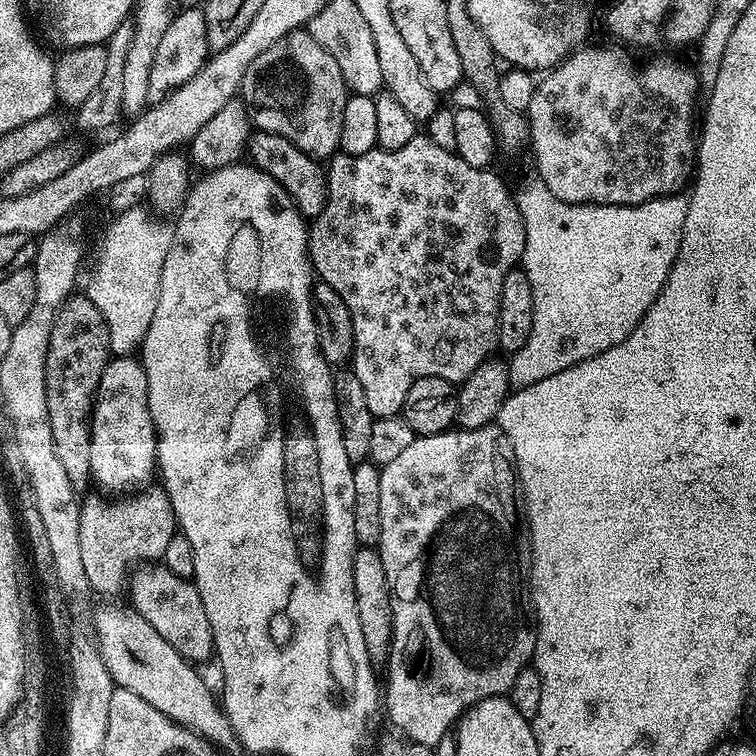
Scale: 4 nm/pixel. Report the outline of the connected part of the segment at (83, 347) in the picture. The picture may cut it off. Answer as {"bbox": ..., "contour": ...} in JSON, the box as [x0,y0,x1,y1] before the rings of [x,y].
{"bbox":[46,294,110,494],"contour":[[[84,294],[69,296],[56,315],[54,330],[50,330],[50,346],[46,350],[46,410],[50,414],[54,450],[58,450],[63,468],[80,494],[89,491],[92,406],[102,370],[110,359],[110,346],[106,319],[94,302]]]}

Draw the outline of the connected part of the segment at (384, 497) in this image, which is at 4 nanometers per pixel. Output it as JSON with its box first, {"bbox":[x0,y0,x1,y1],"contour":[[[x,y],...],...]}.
{"bbox":[378,423,536,748],"contour":[[[491,423],[491,424],[487,424],[487,425],[485,425],[485,427],[484,427],[484,428],[480,428],[480,429],[466,429],[466,428],[462,428],[462,427],[457,427],[457,428],[456,428],[456,429],[455,429],[455,430],[449,430],[449,431],[446,431],[446,432],[439,432],[439,433],[438,433],[438,434],[434,434],[434,435],[433,435],[433,436],[416,436],[416,437],[415,437],[415,439],[414,439],[414,440],[413,440],[413,441],[412,441],[412,442],[410,442],[410,446],[407,446],[407,448],[406,448],[406,450],[405,450],[405,451],[403,451],[403,453],[402,453],[402,454],[401,454],[401,455],[399,455],[399,457],[398,457],[398,458],[396,458],[396,459],[394,459],[394,462],[390,462],[390,464],[389,464],[389,465],[386,465],[386,466],[384,466],[384,467],[381,467],[381,468],[380,468],[380,485],[381,485],[381,486],[382,486],[382,495],[381,495],[381,505],[382,505],[382,534],[381,534],[381,535],[380,535],[380,543],[379,543],[379,545],[378,545],[378,551],[379,551],[379,553],[380,553],[380,557],[381,557],[381,558],[382,558],[382,566],[383,566],[383,567],[384,567],[384,573],[385,573],[385,574],[386,574],[386,582],[387,582],[387,583],[388,583],[388,591],[389,591],[389,592],[391,592],[391,593],[392,593],[392,646],[391,646],[391,649],[390,649],[390,653],[389,653],[389,658],[388,658],[388,660],[387,660],[387,662],[386,662],[386,667],[388,667],[388,688],[387,688],[387,684],[386,684],[386,691],[385,691],[385,692],[384,692],[384,693],[383,693],[383,696],[382,696],[382,704],[383,704],[383,707],[385,707],[385,706],[386,706],[386,707],[388,707],[388,716],[389,716],[389,718],[390,718],[390,719],[392,719],[392,724],[393,724],[393,726],[394,726],[394,727],[396,727],[396,728],[397,728],[397,730],[398,730],[398,731],[400,731],[400,732],[401,732],[401,734],[402,734],[402,735],[404,735],[404,736],[409,736],[409,737],[408,737],[408,738],[407,738],[407,739],[408,739],[408,740],[409,740],[409,741],[411,741],[411,743],[414,743],[414,744],[421,744],[421,745],[422,745],[422,746],[430,746],[430,747],[431,747],[431,748],[436,748],[436,747],[437,747],[437,746],[439,746],[439,745],[440,745],[440,743],[441,743],[441,742],[443,742],[443,740],[444,740],[444,739],[445,739],[445,738],[446,738],[446,737],[447,737],[447,736],[448,736],[448,735],[449,735],[449,732],[450,732],[450,729],[451,729],[451,728],[452,728],[452,727],[453,727],[453,725],[455,725],[455,724],[456,724],[456,723],[457,723],[457,721],[459,721],[459,719],[460,719],[460,717],[461,717],[461,716],[463,716],[463,715],[464,715],[464,713],[465,713],[465,712],[467,712],[467,711],[468,711],[468,709],[469,709],[469,708],[472,708],[472,707],[474,707],[474,705],[475,705],[475,704],[477,704],[477,703],[478,703],[478,702],[482,702],[482,701],[483,701],[483,700],[485,700],[485,699],[486,699],[486,698],[490,698],[490,697],[491,697],[491,696],[504,696],[504,695],[505,695],[505,694],[508,694],[508,693],[511,693],[511,690],[512,690],[512,687],[513,687],[513,686],[514,686],[514,678],[518,678],[518,674],[519,674],[519,673],[520,673],[520,672],[521,672],[521,670],[522,670],[522,669],[524,669],[524,668],[526,668],[526,667],[529,667],[529,664],[530,664],[530,661],[531,661],[531,660],[532,660],[532,659],[533,659],[533,657],[535,657],[535,655],[536,655],[536,625],[535,625],[535,623],[534,623],[534,609],[533,609],[533,606],[532,606],[532,602],[531,602],[531,599],[530,599],[530,541],[529,541],[529,538],[528,538],[528,533],[527,533],[527,531],[526,531],[526,516],[525,516],[525,513],[524,513],[524,512],[523,512],[523,511],[522,511],[522,504],[521,504],[521,501],[520,501],[520,500],[519,500],[519,499],[518,499],[518,477],[517,477],[517,474],[516,474],[516,461],[515,461],[515,460],[513,460],[513,459],[512,459],[512,447],[511,447],[511,446],[510,446],[510,442],[509,442],[509,441],[508,441],[508,439],[507,439],[507,438],[506,438],[506,434],[505,434],[505,433],[504,433],[504,432],[503,432],[503,430],[501,430],[501,429],[500,429],[500,427],[498,427],[498,426],[497,426],[497,425],[496,425],[496,424],[495,424],[495,423]]]}

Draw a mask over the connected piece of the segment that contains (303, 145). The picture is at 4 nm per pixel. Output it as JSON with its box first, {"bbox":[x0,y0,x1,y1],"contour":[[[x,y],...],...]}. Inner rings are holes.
{"bbox":[239,30,350,158],"contour":[[[306,30],[291,32],[267,48],[246,70],[239,95],[261,132],[278,134],[313,158],[328,158],[340,147],[342,110],[350,95],[338,62]]]}

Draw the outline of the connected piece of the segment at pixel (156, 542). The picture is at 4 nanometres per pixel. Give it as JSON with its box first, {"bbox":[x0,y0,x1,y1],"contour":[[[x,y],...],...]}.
{"bbox":[81,486,178,592],"contour":[[[152,486],[145,487],[135,494],[121,495],[124,496],[121,500],[108,501],[100,496],[89,495],[89,500],[85,499],[81,503],[82,566],[86,569],[88,588],[91,591],[116,592],[123,584],[125,587],[133,565],[137,562],[159,561],[170,538],[178,534],[174,506],[170,504],[168,493],[163,487],[150,487]]]}

